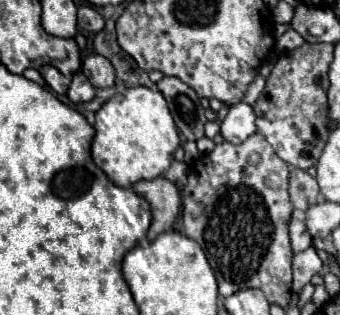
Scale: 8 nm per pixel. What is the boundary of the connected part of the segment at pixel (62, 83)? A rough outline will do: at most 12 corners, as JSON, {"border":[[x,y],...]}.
{"border":[[53,66],[39,72],[55,94],[67,92],[71,78]]}

